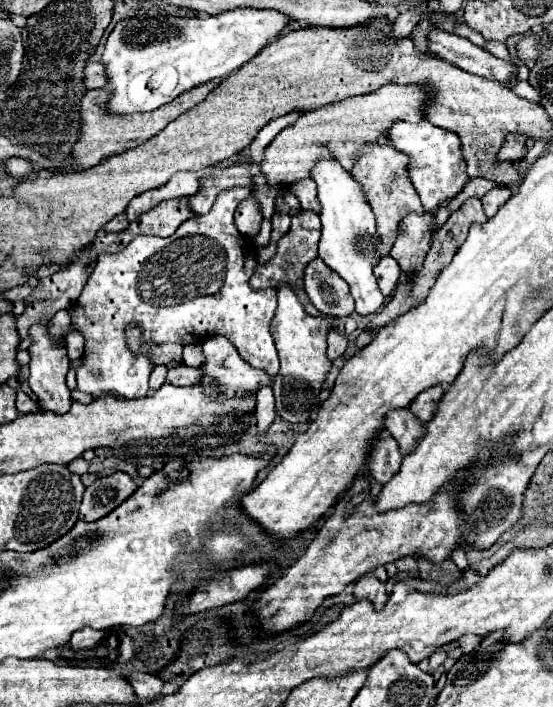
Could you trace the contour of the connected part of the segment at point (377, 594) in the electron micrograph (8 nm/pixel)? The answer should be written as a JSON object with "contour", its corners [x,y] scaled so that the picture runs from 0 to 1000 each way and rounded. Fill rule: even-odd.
{"contour":[[[665,812],[665,815],[655,815],[644,829],[640,829],[640,843],[651,849],[651,846],[665,846],[669,851],[676,851],[676,857],[687,863],[687,857],[698,854],[702,849],[702,837],[698,837],[698,826],[691,820],[684,820],[680,815]]]}

